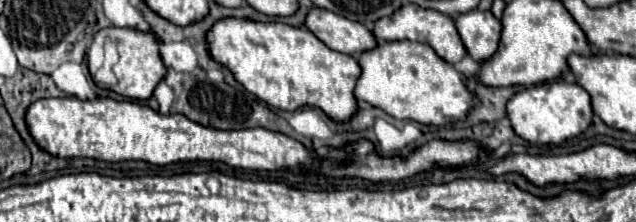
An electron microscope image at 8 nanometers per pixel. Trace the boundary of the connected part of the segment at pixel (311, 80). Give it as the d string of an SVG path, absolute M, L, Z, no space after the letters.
M221 18L205 34L211 58L225 66L253 96L279 110L301 106L321 108L329 118L345 122L355 110L353 88L361 74L353 56L329 50L309 30L283 22L255 22L249 18Z

